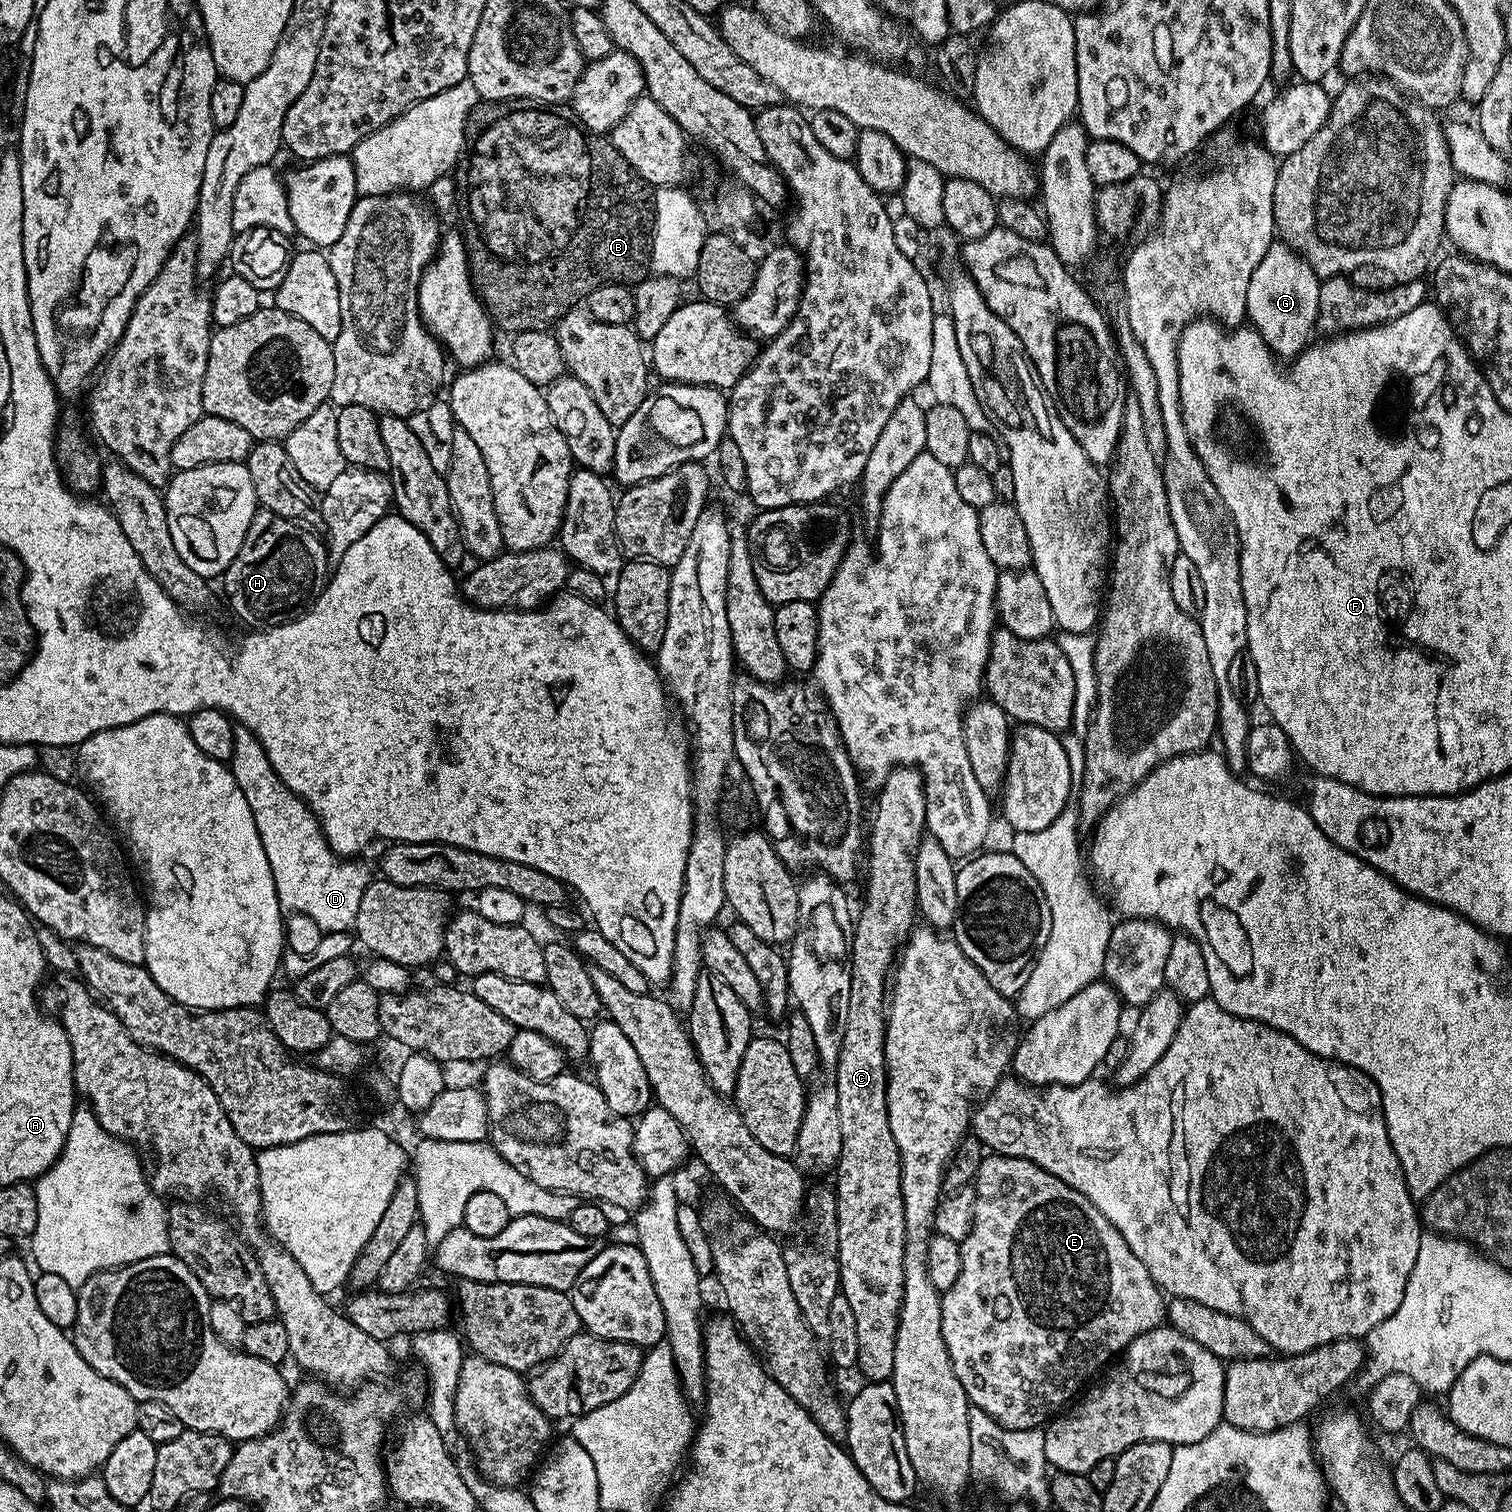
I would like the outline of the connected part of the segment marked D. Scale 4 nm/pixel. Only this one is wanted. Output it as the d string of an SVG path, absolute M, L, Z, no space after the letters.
M243 726L236 728L236 733L234 734L234 746L236 747L236 752L232 755L232 759L230 761L230 774L236 780L236 786L240 793L244 795L244 803L246 807L250 810L250 814L252 815L252 826L254 831L260 835L260 848L262 850L266 850L266 862L268 863L268 871L274 874L274 886L276 887L276 902L277 905L281 909L285 908L285 913L291 914L294 912L301 912L302 914L306 914L310 918L314 918L314 922L318 922L318 926L324 933L332 934L332 932L344 932L347 930L355 929L356 919L358 918L358 906L362 903L362 894L367 890L370 883L370 875L368 876L368 872L363 868L362 865L356 864L360 862L353 862L348 858L340 858L338 859L335 852L333 852L332 847L328 844L328 839L324 837L323 832L320 831L320 824L316 820L316 815L311 812L308 808L307 803L303 800L299 800L297 796L291 792L289 788L287 788L282 782L282 778L278 778L278 774L276 773L276 768L274 766L270 766L270 758L268 757L268 751L263 748L260 744L260 738L253 734L252 729L245 728Z

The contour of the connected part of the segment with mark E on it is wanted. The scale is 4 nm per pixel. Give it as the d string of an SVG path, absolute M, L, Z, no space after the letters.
M985 1155L981 1165L978 1166L974 1187L976 1201L972 1215L972 1229L968 1232L968 1237L960 1241L962 1270L958 1270L954 1286L950 1286L950 1290L946 1290L940 1297L942 1338L946 1342L954 1374L958 1382L962 1382L962 1390L966 1390L969 1405L984 1410L990 1418L1006 1428L1020 1431L1039 1428L1049 1418L1055 1417L1069 1403L1067 1400L1104 1363L1107 1365L1113 1358L1119 1357L1128 1344L1134 1342L1134 1338L1165 1323L1166 1296L1160 1285L1154 1282L1150 1270L1146 1270L1146 1266L1138 1262L1138 1254L1134 1254L1134 1250L1126 1246L1126 1238L1118 1234L1118 1230L1108 1221L1106 1214L1102 1214L1102 1210L1098 1210L1098 1206L1094 1206L1094 1202L1090 1202L1081 1192L1066 1186L1066 1182L1042 1170L1042 1166L1038 1166L1034 1161L1023 1160L1017 1156Z

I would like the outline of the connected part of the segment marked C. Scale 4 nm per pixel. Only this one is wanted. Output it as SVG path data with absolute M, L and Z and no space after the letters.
M911 767L893 770L878 790L872 829L866 832L866 868L868 889L864 905L854 920L850 941L850 967L846 977L846 994L850 998L846 1013L846 1034L834 1073L838 1094L838 1119L842 1126L842 1154L835 1166L836 1194L836 1259L840 1262L840 1291L854 1309L858 1321L858 1358L856 1368L868 1382L884 1382L894 1370L894 1346L900 1325L900 1303L904 1297L904 1239L906 1214L902 1202L902 1166L900 1151L890 1134L888 1117L888 1071L886 1070L886 997L898 949L908 939L918 920L915 890L915 856L919 842L926 835L926 798L924 777Z

